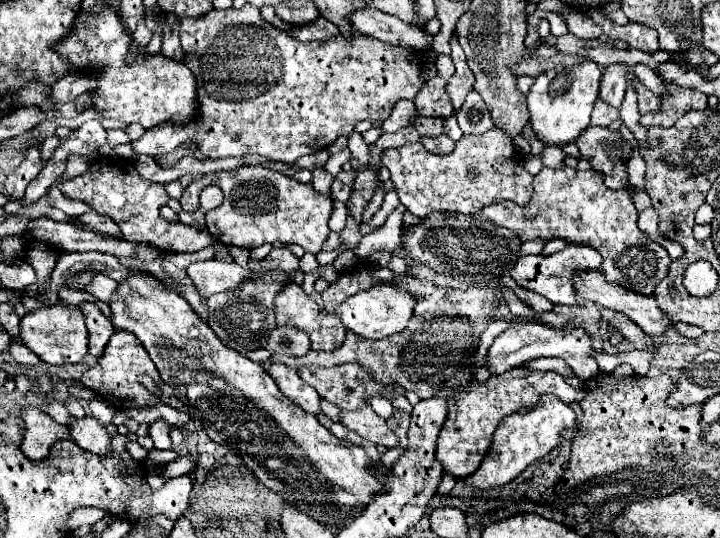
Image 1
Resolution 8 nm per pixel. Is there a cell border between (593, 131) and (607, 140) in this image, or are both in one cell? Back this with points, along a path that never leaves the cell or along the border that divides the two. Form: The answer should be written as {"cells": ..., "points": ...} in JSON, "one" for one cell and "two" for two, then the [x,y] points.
{"cells":"one","points":[[602,134]]}

